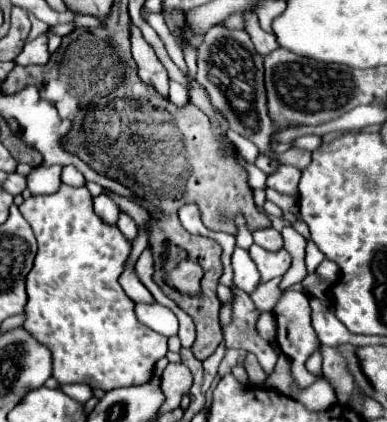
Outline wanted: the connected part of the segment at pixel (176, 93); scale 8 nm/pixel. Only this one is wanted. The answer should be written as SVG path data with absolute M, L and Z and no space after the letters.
M169 81L169 99L177 105L183 105L183 103L189 103L189 97L187 97L187 89L183 85L179 85L177 81Z

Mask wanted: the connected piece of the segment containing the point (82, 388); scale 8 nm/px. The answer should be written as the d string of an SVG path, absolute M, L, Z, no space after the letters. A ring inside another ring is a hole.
M85 383L61 385L61 389L63 389L69 397L73 397L75 401L79 401L79 403L87 403L87 401L93 397L93 389L91 389L89 385L85 385Z

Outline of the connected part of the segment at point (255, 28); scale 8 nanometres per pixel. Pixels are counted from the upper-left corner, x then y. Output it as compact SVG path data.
M253 13L247 15L247 33L249 33L249 37L251 37L251 41L253 41L253 45L255 45L255 49L257 49L257 53L261 57L265 57L271 51L279 49L279 43L275 39L275 35L265 33L263 29L259 29L259 21L257 21L257 17Z

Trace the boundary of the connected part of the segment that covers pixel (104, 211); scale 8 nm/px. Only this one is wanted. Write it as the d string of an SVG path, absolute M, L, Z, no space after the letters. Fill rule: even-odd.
M101 193L99 197L93 199L93 205L95 205L95 213L107 221L107 223L117 223L117 217L119 217L119 207L115 205L115 201L107 195L107 193Z

